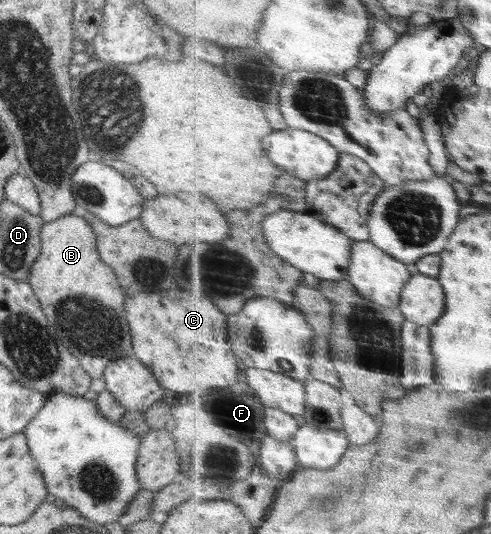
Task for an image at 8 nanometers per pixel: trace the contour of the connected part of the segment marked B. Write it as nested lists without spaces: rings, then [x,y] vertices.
[[[79,211],[45,222],[40,231],[41,253],[31,266],[28,284],[33,288],[49,325],[55,329],[91,379],[104,377],[107,364],[134,351],[125,319],[125,295],[113,270],[101,261],[96,235]]]

